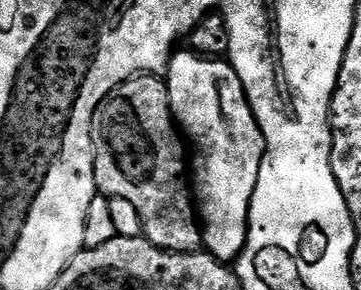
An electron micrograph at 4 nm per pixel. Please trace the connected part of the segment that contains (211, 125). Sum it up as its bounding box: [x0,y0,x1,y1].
[169,49,265,265]

